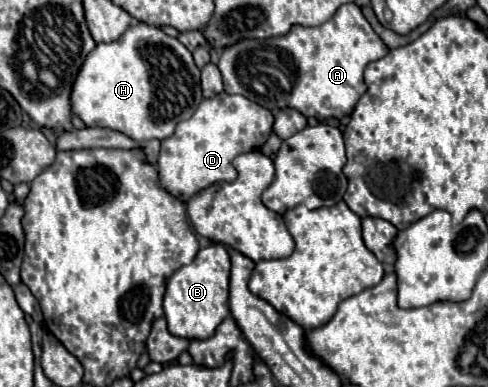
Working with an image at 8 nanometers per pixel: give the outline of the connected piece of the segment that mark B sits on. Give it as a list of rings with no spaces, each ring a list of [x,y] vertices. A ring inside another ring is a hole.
[[[211,244],[201,248],[191,264],[181,266],[167,280],[163,308],[171,334],[187,340],[203,340],[215,334],[219,322],[229,316],[229,272],[231,256],[227,248],[221,244]]]

